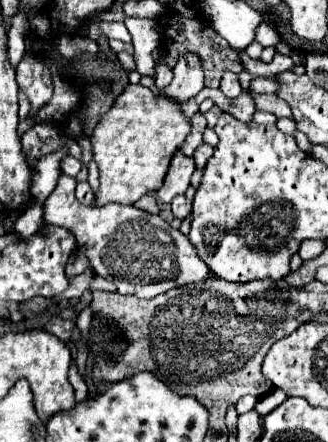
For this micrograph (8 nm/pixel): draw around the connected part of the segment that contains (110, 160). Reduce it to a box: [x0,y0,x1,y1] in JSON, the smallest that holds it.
[89,85,191,207]

